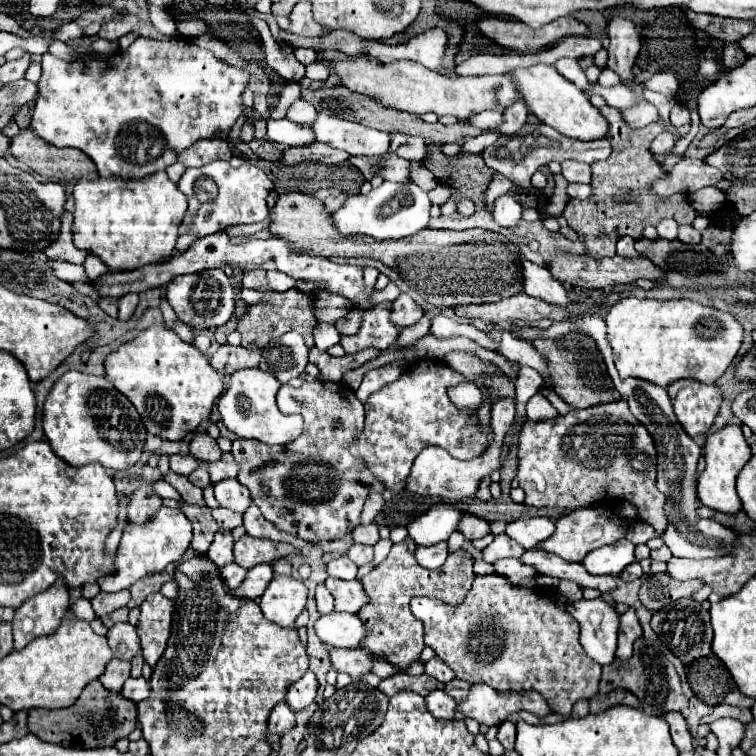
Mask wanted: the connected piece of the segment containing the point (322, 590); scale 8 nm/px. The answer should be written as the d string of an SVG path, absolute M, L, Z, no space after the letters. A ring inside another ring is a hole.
M320 583L316 587L316 605L318 605L318 611L320 613L330 613L334 611L334 597L330 595L330 591L326 589L324 583Z

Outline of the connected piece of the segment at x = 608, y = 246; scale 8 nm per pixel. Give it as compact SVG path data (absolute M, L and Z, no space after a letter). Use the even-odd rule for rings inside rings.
M610 105L600 107L602 117L608 121L608 133L606 137L614 145L614 153L606 161L598 161L592 165L592 187L594 193L590 199L570 199L562 217L566 217L568 225L578 233L578 239L588 247L588 255L594 259L616 255L616 241L622 235L630 235L634 239L642 237L642 229L646 225L658 225L658 221L672 217L678 223L692 223L698 217L698 211L688 201L688 195L674 193L666 199L660 199L652 193L650 185L662 177L666 177L666 171L654 161L654 155L650 153L652 139L664 131L658 123L648 127L632 129L622 119L622 113ZM616 193L634 193L632 201L616 201Z

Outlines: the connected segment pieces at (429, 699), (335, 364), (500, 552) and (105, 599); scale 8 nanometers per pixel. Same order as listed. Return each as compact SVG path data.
M434 689L426 695L426 707L438 719L452 719L454 717L454 705L456 705L456 701L440 689Z
M312 347L310 349L310 363L314 363L320 369L324 379L338 383L346 371L356 369L356 367L360 367L362 363L366 363L370 359L376 359L380 353L382 353L380 349L362 349L354 355L330 357L326 351L320 351L318 347Z
M506 533L496 535L496 539L486 547L486 561L494 563L496 559L502 557L520 557L524 553L524 549Z
M122 589L118 593L104 593L100 591L94 599L92 599L92 607L96 611L96 615L108 615L120 607L126 607L130 601L130 591L128 589Z

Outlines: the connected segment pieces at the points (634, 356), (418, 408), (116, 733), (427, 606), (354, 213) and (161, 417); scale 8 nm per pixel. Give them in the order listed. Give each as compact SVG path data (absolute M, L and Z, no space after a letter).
M626 297L612 305L606 313L608 341L614 351L614 363L622 379L638 377L660 387L668 387L676 379L698 379L702 383L714 383L734 361L742 345L742 325L734 313L720 311L716 307L702 305L690 299L638 299Z
M420 359L414 363L414 369L404 371L394 383L384 385L364 403L366 425L352 445L352 453L368 463L388 491L400 491L404 487L412 461L424 445L444 447L456 459L472 459L478 457L478 453L484 453L492 441L492 435L486 435L478 427L476 411L458 411L448 399L446 387L460 381L464 381L464 377L446 363Z
M98 679L90 681L82 695L70 705L62 709L30 709L28 711L28 729L36 737L48 743L56 743L62 747L74 749L100 749L114 747L118 739L128 737L136 727L136 703L104 689Z
M476 575L472 589L460 605L446 605L430 597L414 597L410 601L412 615L424 623L424 643L456 673L458 679L468 683L486 683L498 691L526 691L534 689L546 697L552 711L570 717L572 707L580 699L590 699L598 693L602 667L586 657L580 645L578 621L562 609L552 595L510 583L504 575Z
M384 181L368 195L352 195L332 217L342 235L368 235L374 239L402 239L428 227L432 201L416 183Z
M152 325L108 353L104 367L106 379L138 409L146 431L170 441L184 439L188 431L208 419L214 401L224 391L224 383L206 355L164 325Z

